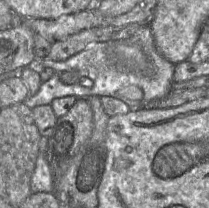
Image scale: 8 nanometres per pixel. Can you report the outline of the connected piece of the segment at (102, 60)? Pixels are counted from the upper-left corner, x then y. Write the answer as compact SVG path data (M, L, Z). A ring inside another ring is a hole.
M142 25L135 35L127 40L141 46L150 59L149 72L135 72L118 67L114 59L108 55L107 42L97 42L64 61L53 61L48 58L35 59L29 67L34 70L38 70L40 67L52 68L54 74L49 80L41 82L38 92L29 96L23 103L32 109L39 105L50 105L53 99L69 95L77 98L110 96L124 101L132 110L138 110L150 102L167 96L172 90L175 65L157 51L150 26ZM61 71L76 72L81 77L80 81L72 84L62 82L59 75Z

